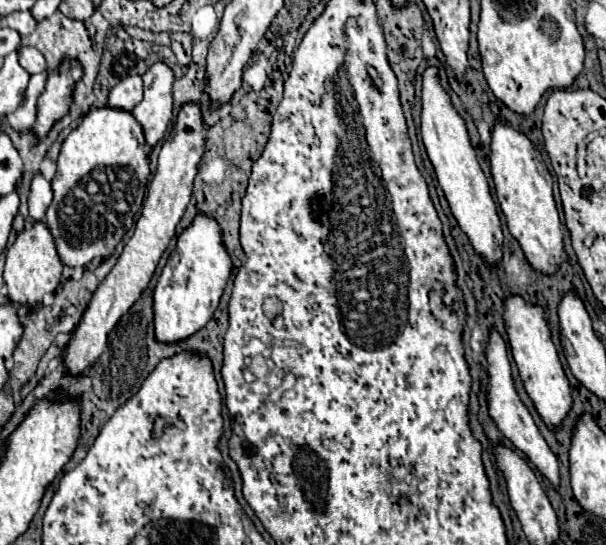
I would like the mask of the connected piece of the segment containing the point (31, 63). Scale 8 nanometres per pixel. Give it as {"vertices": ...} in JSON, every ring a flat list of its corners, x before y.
{"vertices":[[20,48,20,64,30,74,40,74,40,72,48,70,44,56,36,48]]}

